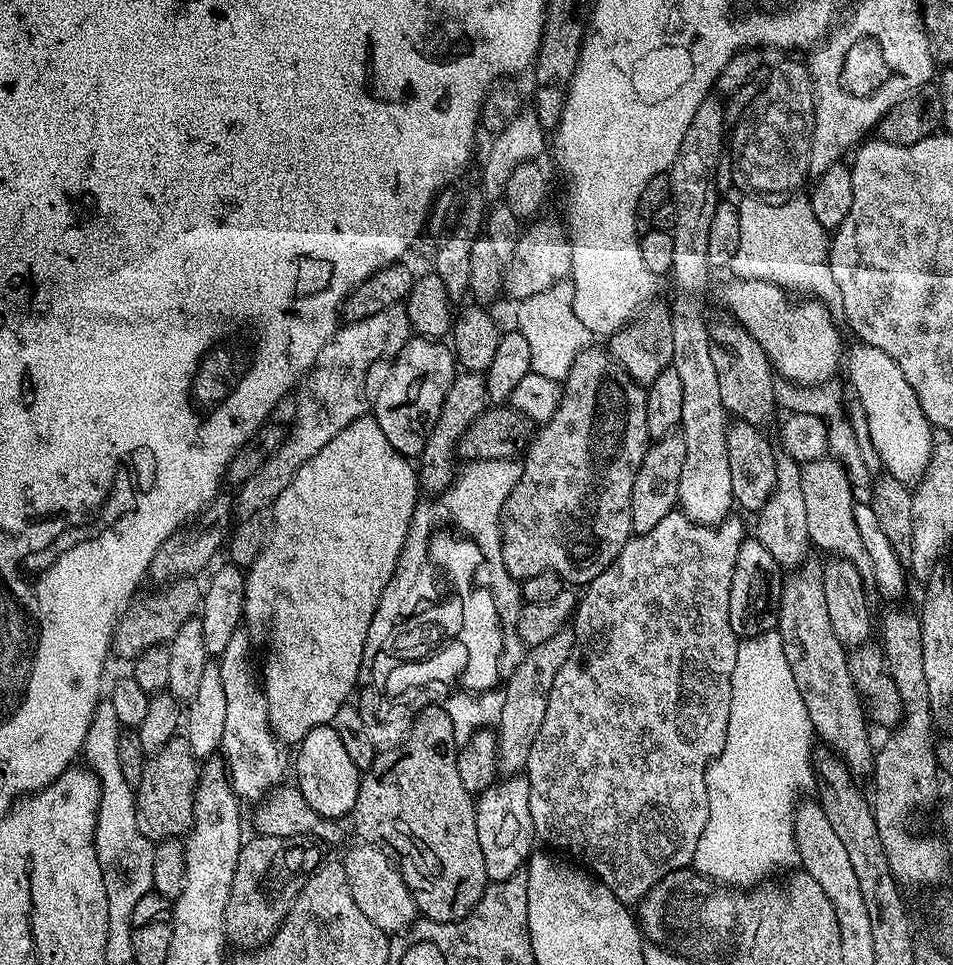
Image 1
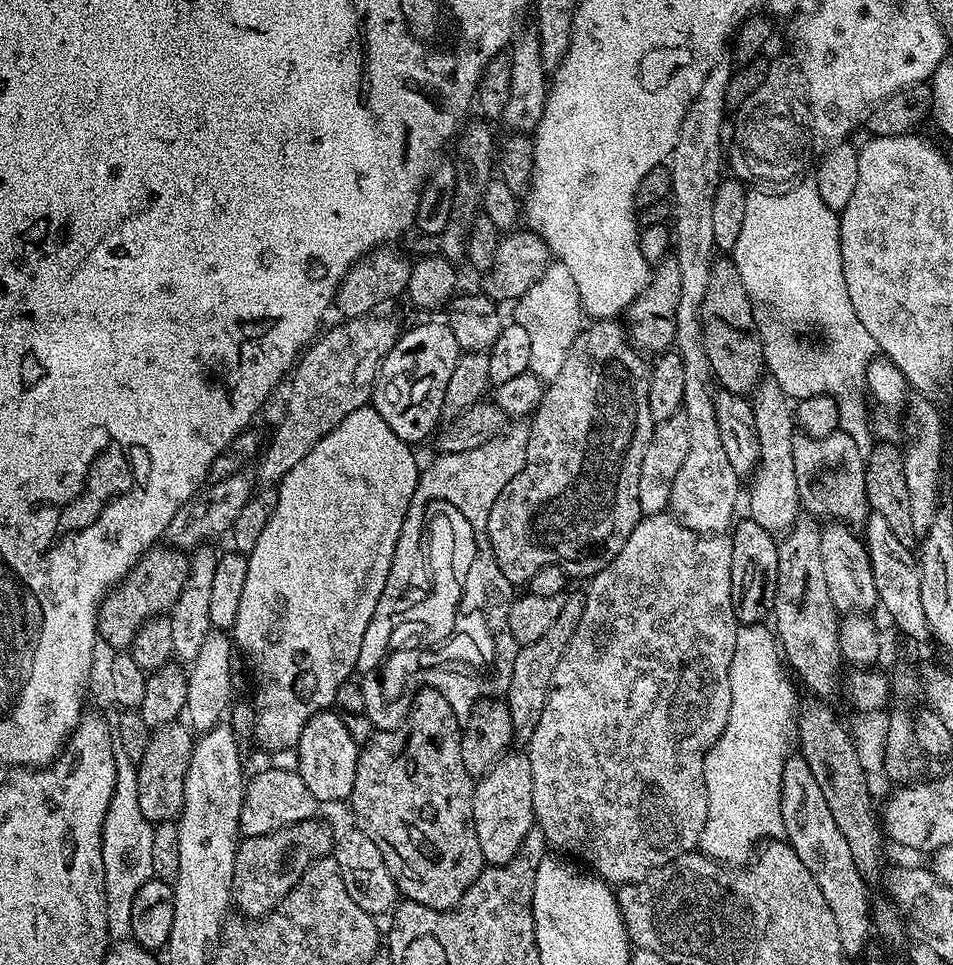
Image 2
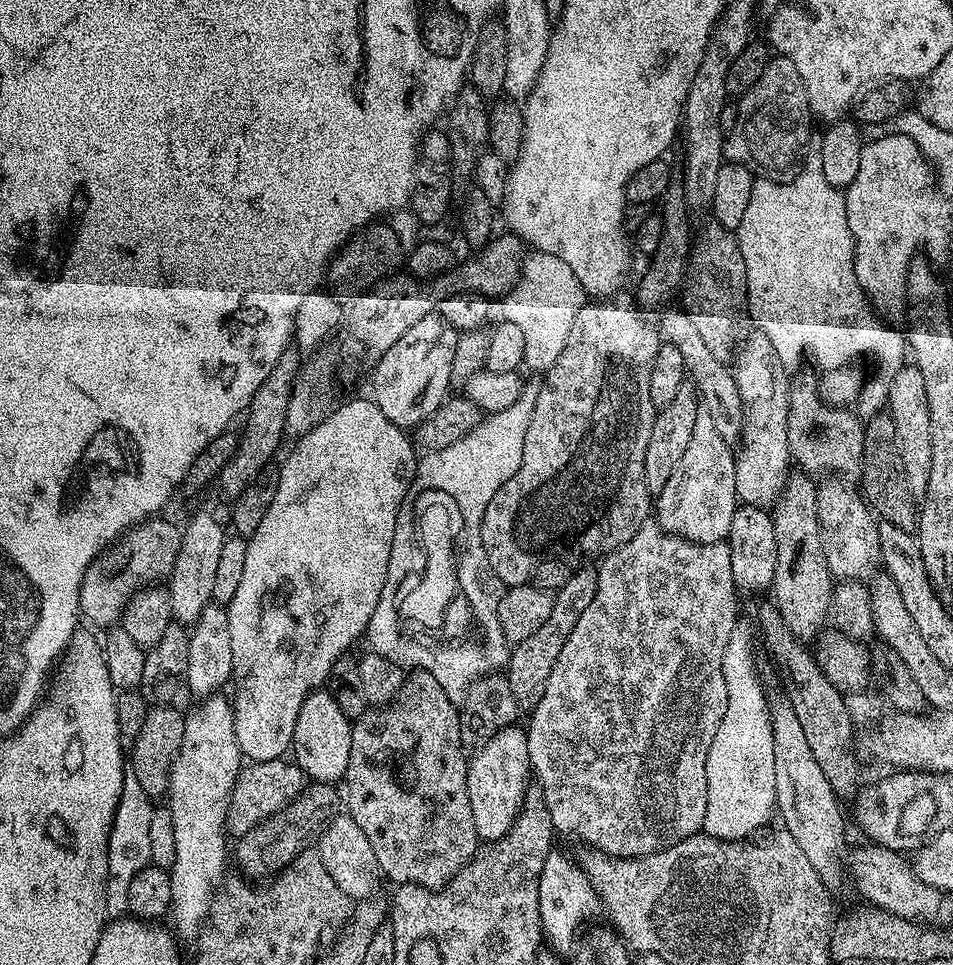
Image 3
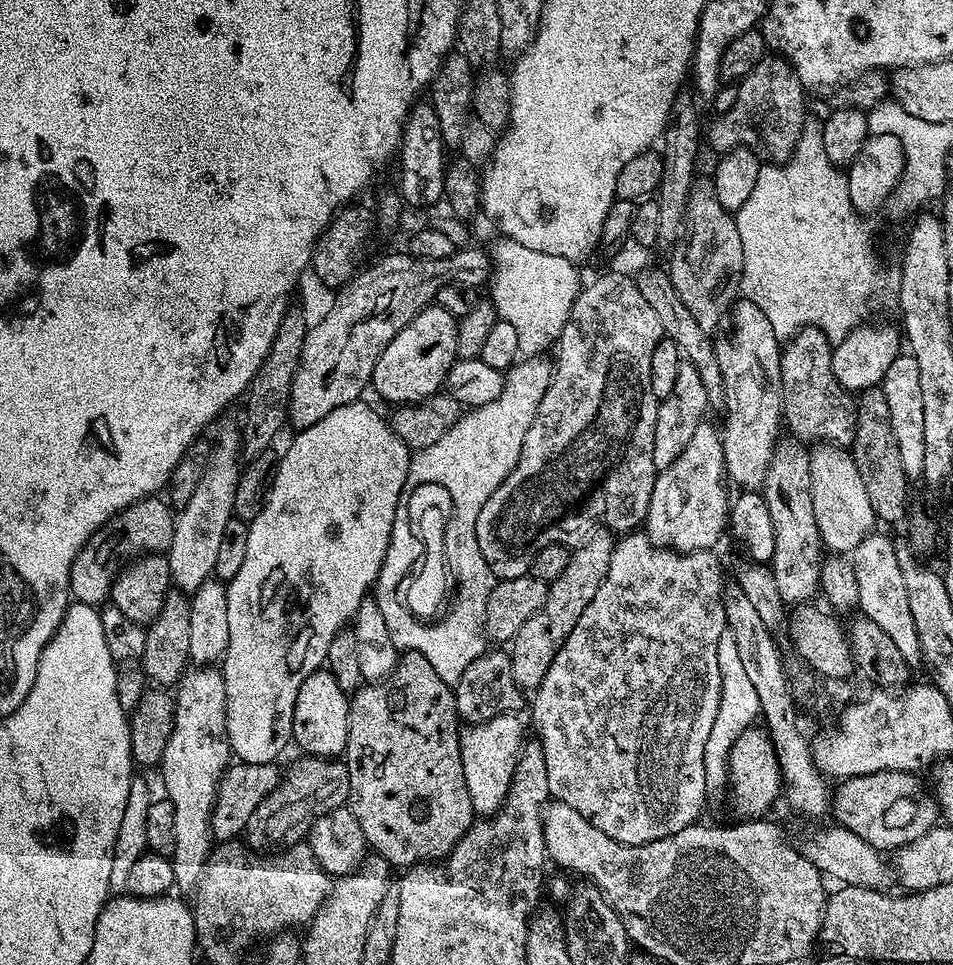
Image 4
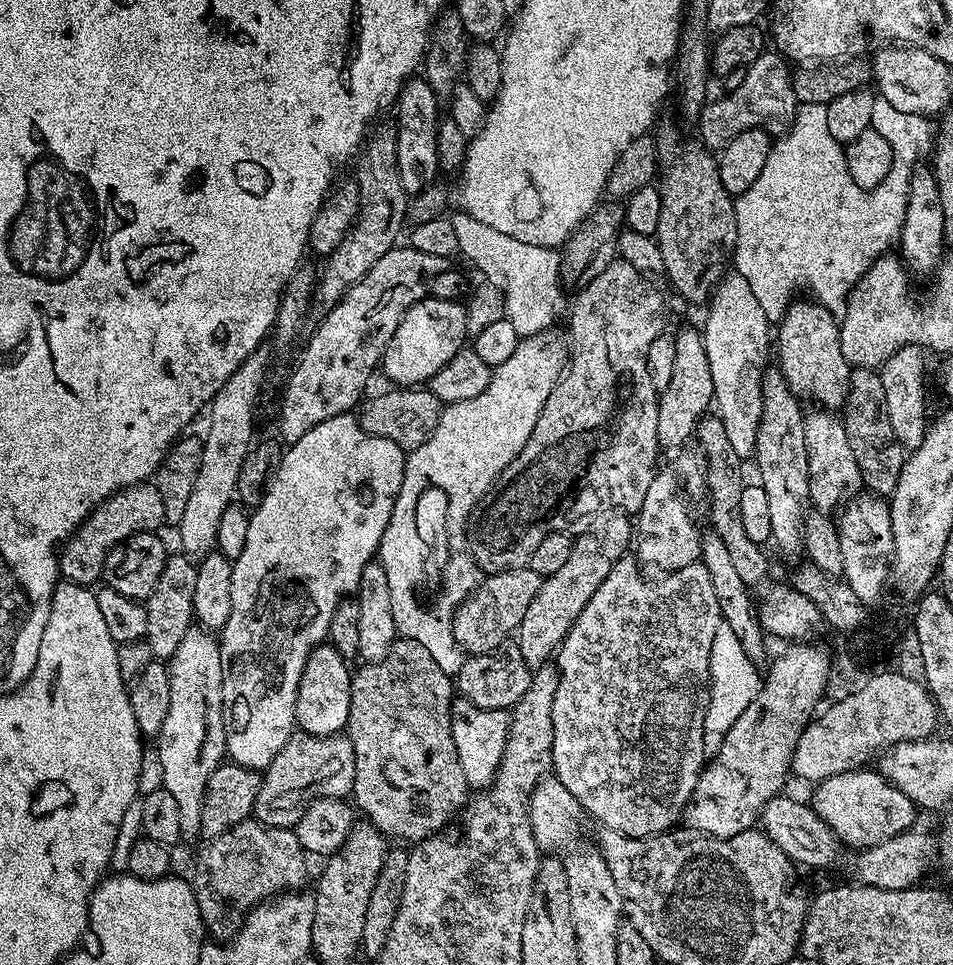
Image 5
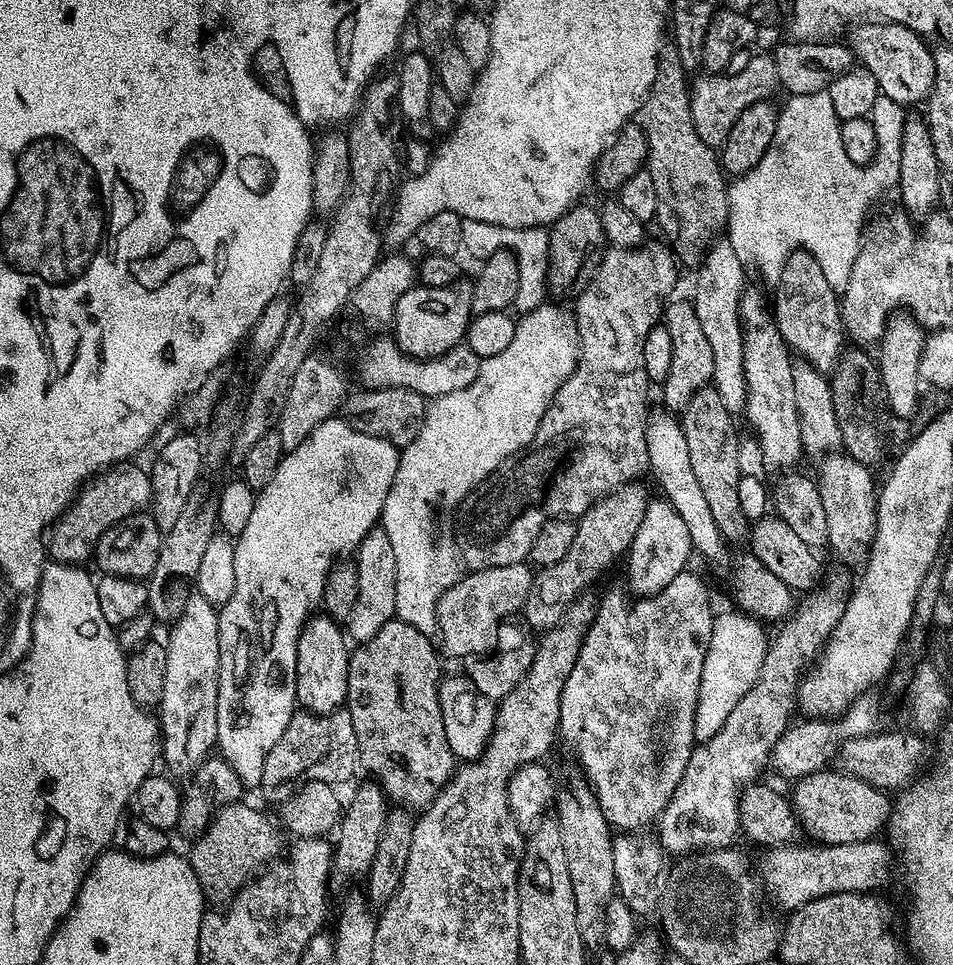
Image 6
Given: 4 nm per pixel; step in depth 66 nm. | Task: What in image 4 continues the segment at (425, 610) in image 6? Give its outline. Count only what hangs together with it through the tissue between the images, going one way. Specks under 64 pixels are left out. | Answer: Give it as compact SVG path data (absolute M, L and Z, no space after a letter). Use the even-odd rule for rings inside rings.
M537 354L513 364L507 369L502 394L498 394L494 402L486 402L486 406L465 411L460 421L450 426L450 430L446 430L446 434L442 434L442 438L434 442L434 446L419 449L413 455L406 486L398 498L398 510L394 514L394 526L390 534L386 558L382 562L382 570L376 580L374 599L378 608L382 610L382 618L386 618L386 630L390 630L390 638L395 642L397 649L415 652L419 646L418 650L424 654L430 666L434 666L434 670L438 670L440 677L453 686L462 678L466 666L470 666L470 662L483 656L486 651L484 615L488 609L490 594L496 589L498 583L486 558L482 558L482 550L478 550L476 541L478 510L486 506L486 498L490 498L490 494L494 494L494 490L498 490L498 486L502 486L502 482L508 479L510 470L514 470L518 462L518 454L522 454L522 442L526 442L526 438L533 431L532 423L534 414L538 414L538 402L542 402L542 394L546 394L554 371L553 361L544 359L548 358ZM444 550L460 582L459 601L463 612L457 616L449 616L442 630L420 629L420 624L416 624L405 611L402 596L408 592L408 588L414 588L414 584L418 584L418 578L424 580L432 576L434 566L436 570L440 568L438 574L442 576ZM418 636L420 640L424 640L421 644L416 644Z

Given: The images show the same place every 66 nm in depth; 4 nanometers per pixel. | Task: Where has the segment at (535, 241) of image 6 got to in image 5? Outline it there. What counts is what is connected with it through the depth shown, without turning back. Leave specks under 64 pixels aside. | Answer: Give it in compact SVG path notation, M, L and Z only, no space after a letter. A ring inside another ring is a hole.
M456 210L450 216L454 226L454 234L458 237L458 253L465 256L478 271L483 279L495 282L504 290L504 314L506 319L514 324L514 330L521 338L532 335L533 332L548 330L553 327L552 323L561 316L566 308L564 294L566 288L560 279L561 253L555 248L543 248L542 246L530 246L530 242L518 242L510 234L501 234L494 230L494 226L486 226L486 222L478 222L469 212Z

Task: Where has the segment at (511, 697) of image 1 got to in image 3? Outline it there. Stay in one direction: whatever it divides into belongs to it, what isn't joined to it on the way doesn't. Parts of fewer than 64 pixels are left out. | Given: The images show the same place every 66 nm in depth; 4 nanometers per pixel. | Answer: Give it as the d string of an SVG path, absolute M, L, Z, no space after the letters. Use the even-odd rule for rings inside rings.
M577 567L572 576L554 594L554 610L550 610L550 618L534 630L530 638L518 642L511 649L506 675L510 682L510 690L521 710L531 710L542 698L546 678L550 678L550 670L554 670L554 662L558 662L558 654L562 654L562 646L566 646L566 638L570 638L570 630L578 626L578 618L582 618L586 606L594 599L594 590L598 590L597 569Z

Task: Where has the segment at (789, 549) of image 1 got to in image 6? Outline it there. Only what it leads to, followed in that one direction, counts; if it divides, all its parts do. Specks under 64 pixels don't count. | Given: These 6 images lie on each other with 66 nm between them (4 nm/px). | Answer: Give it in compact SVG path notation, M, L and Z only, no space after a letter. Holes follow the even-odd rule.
M727 238L717 239L695 273L696 293L690 296L698 322L702 322L702 334L706 334L710 350L714 350L712 384L726 410L734 414L743 413L748 402L744 373L744 325L740 323L740 299L746 287L744 272L746 265L740 261L738 254L734 254L734 246L730 246Z

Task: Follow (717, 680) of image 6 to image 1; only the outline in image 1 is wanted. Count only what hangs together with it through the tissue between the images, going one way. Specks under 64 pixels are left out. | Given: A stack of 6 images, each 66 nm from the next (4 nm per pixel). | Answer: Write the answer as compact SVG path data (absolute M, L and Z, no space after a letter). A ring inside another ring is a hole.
M773 630L758 634L757 637L741 639L736 645L736 657L734 658L734 674L732 675L732 693L730 694L730 722L726 730L726 746L722 746L722 754L717 756L708 765L706 774L706 798L710 802L710 814L706 822L706 830L702 830L702 838L698 838L698 846L694 850L694 858L691 867L702 876L716 881L717 884L731 886L736 890L752 890L765 883L775 874L779 868L792 870L797 867L800 855L796 849L794 836L794 814L796 806L801 799L800 791L803 788L813 787L814 773L812 762L814 759L814 733L812 723L806 714L806 706L802 702L802 694L798 694L798 685L794 683L794 674L790 674L790 662L786 662L786 650L782 650L782 638L779 631Z

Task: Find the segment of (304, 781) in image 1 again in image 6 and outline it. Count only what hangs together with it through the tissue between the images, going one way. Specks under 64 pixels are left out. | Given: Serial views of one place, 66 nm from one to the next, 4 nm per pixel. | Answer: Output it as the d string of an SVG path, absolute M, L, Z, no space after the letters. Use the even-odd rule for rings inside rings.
M327 614L313 615L304 623L296 663L296 703L301 709L327 714L337 711L347 701L350 648L344 645L344 640L345 629Z

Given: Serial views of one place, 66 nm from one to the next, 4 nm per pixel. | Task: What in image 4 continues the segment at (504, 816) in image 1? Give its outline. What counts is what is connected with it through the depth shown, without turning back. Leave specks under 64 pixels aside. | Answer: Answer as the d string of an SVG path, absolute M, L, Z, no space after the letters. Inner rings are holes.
M514 712L500 714L481 724L469 724L460 734L462 774L466 774L466 790L470 790L472 811L477 817L495 816L513 791L512 779L526 743L524 724Z

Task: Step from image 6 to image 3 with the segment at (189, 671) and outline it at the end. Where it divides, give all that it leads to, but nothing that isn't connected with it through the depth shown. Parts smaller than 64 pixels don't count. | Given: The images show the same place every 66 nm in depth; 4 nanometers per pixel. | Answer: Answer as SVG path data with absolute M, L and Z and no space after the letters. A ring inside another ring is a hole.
M213 694L201 704L204 704L201 708L194 709L192 713L189 711L185 715L182 746L176 755L166 793L166 800L172 809L174 818L175 839L174 866L168 872L170 898L172 899L170 920L176 923L175 935L181 941L188 940L188 942L195 941L200 935L201 928L208 921L212 899L216 896L216 890L226 876L224 867L227 866L228 860L230 864L230 840L226 835L227 812L235 780L242 769L242 753L234 730L233 705L229 697L227 700L224 694Z

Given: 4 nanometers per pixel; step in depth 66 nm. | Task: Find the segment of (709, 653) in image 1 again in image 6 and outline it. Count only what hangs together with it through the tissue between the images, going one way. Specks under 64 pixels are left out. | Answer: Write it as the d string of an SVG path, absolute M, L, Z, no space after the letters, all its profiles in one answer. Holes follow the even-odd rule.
M692 570L678 574L666 590L653 596L633 600L625 596L608 592L599 597L596 617L578 650L570 678L566 678L566 686L562 686L558 736L580 759L583 775L592 785L598 806L613 829L644 830L651 820L652 823L659 821L678 782L682 782L682 774L686 774L690 754L698 743L694 714L714 611L707 586Z

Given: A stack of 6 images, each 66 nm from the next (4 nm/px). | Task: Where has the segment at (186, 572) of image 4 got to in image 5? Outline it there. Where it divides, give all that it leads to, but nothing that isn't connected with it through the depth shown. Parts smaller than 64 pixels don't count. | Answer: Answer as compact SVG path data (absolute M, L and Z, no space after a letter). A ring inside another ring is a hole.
M267 343L259 344L219 388L218 394L208 405L208 428L202 444L200 464L193 473L186 502L185 513L177 525L181 551L192 558L203 558L216 545L218 523L226 506L235 499L244 460L250 454L254 432L254 410L260 388L266 378L268 359L274 353Z

